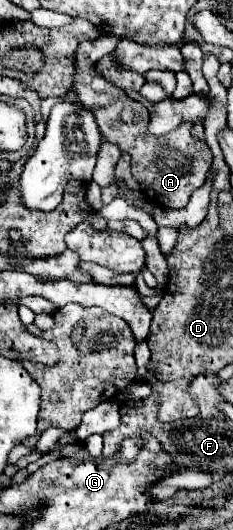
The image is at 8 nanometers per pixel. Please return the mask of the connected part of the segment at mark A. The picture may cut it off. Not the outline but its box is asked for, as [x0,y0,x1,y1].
[73,35,213,209]

